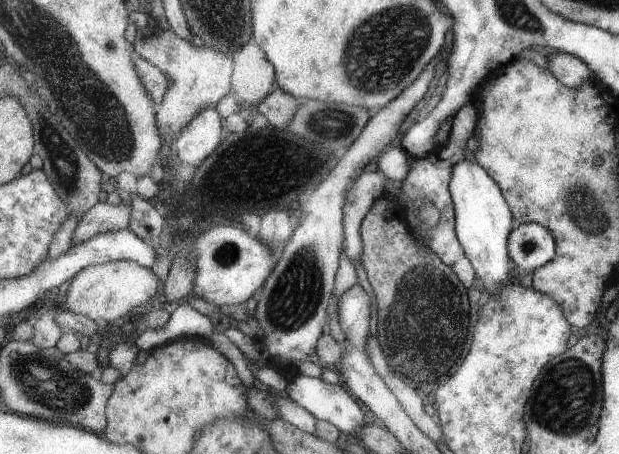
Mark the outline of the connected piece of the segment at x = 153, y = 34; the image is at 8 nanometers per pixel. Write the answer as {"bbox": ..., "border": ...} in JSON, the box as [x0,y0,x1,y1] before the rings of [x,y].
{"bbox":[134,28,233,142],"border":[[[140,28],[135,37],[134,55],[146,58],[169,78],[169,88],[162,98],[157,115],[157,126],[164,142],[172,142],[181,129],[204,108],[216,108],[217,103],[231,93],[233,57],[206,45],[196,47],[178,37],[172,28]]]}

